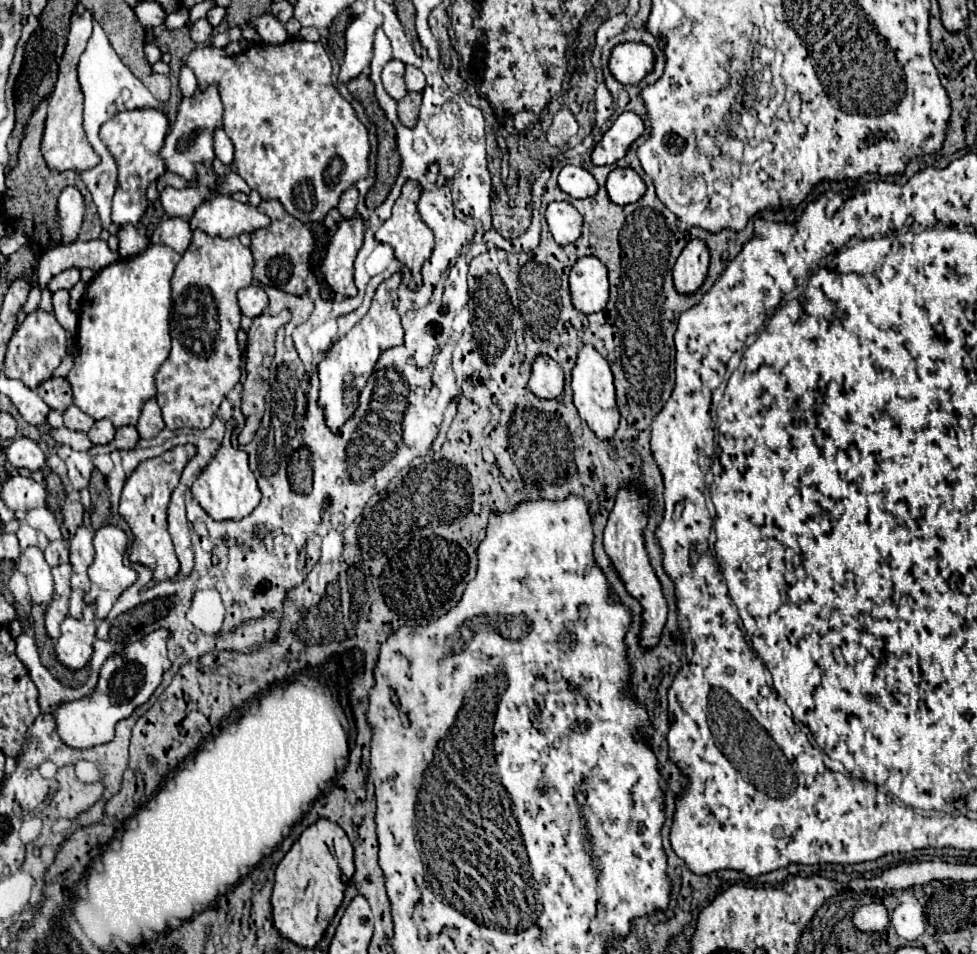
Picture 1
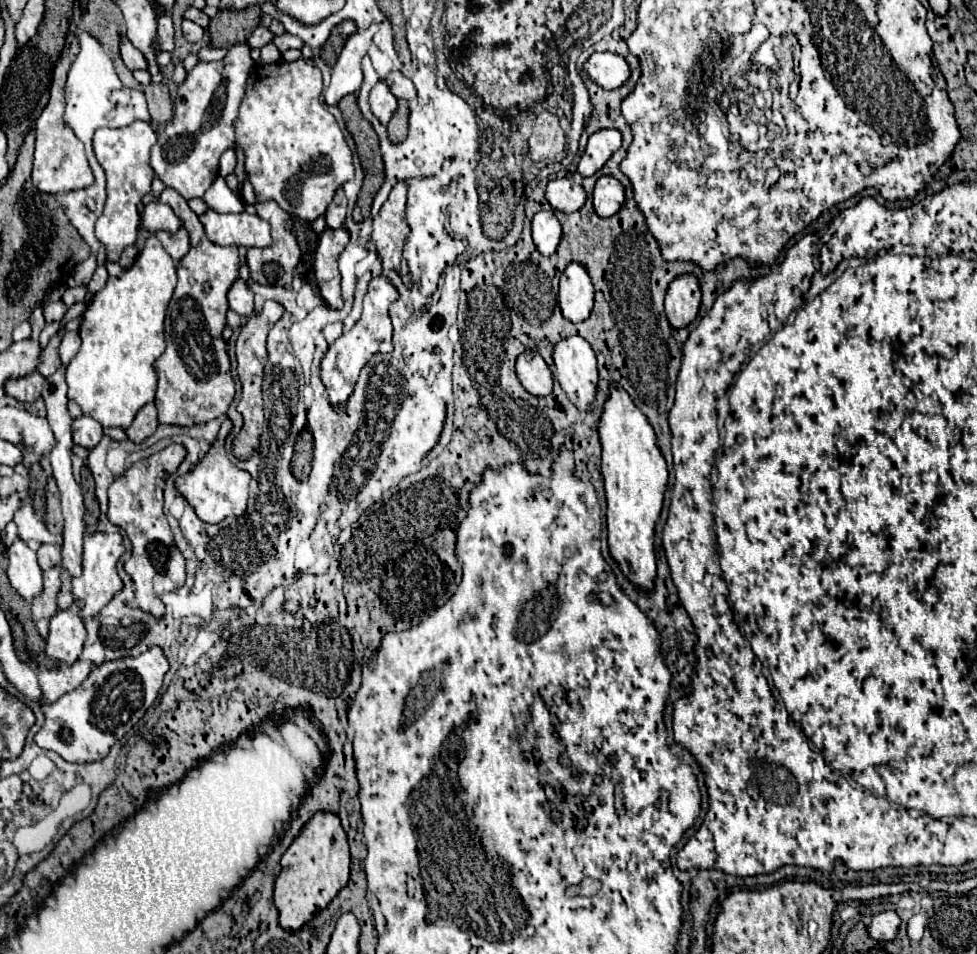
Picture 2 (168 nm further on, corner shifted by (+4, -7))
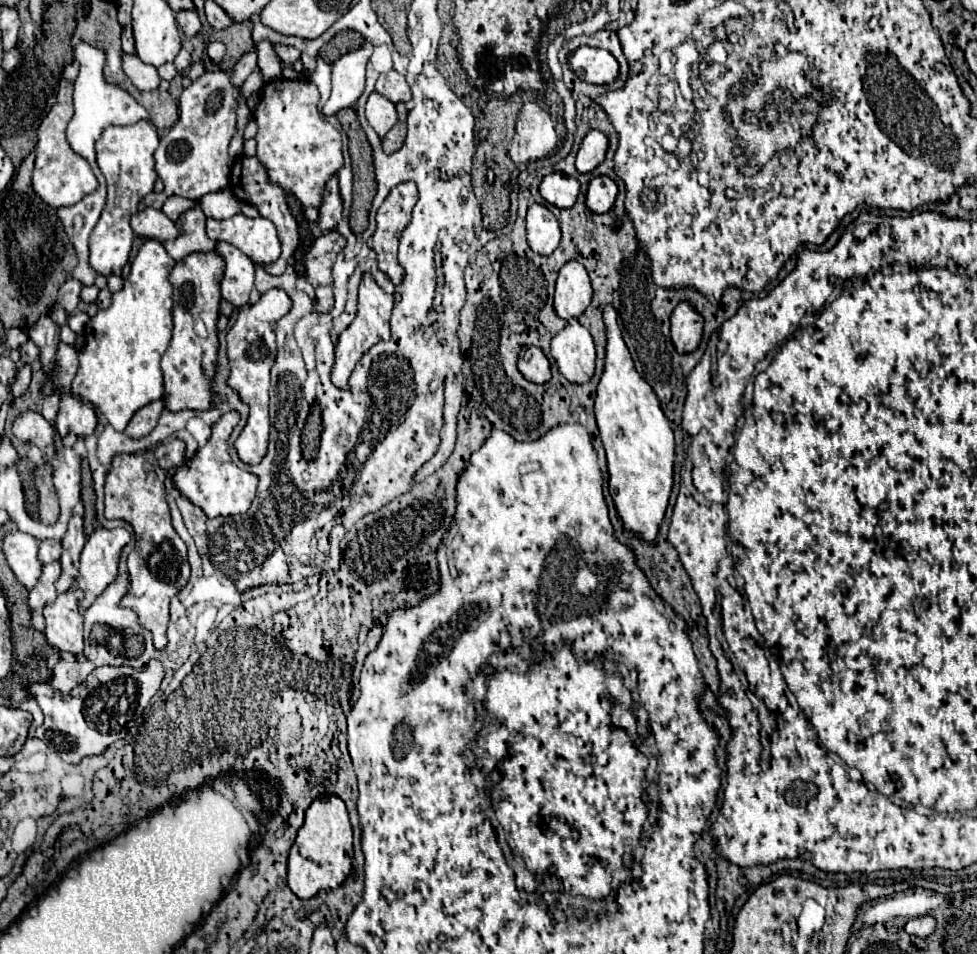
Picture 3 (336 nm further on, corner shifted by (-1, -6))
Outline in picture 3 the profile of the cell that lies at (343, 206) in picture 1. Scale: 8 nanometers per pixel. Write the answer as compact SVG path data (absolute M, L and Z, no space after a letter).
M333 176L327 184L325 184L325 194L323 194L323 204L319 208L319 228L323 232L333 230L343 218L343 202L341 202L341 194L339 194L339 182L337 176Z

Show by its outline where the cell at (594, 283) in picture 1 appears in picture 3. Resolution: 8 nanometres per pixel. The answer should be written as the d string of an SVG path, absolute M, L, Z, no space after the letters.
M571 260L559 270L557 288L555 288L555 312L563 320L579 318L591 304L593 288L589 282L587 268L581 262Z

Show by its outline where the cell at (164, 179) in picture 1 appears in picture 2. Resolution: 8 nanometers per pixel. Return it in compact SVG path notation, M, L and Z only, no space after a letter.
M164 189L160 203L168 205L186 227L192 247L176 265L178 285L168 305L166 321L166 351L156 359L158 373L156 407L160 423L196 425L224 415L234 399L234 381L230 377L230 359L222 329L226 325L228 287L238 279L238 249L220 247L212 243L198 221L198 215L188 207L186 199L180 199L176 191Z

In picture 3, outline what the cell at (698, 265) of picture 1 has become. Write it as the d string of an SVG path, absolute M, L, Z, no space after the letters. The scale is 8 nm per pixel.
M683 300L671 314L671 338L679 352L691 352L699 346L703 334L703 318L693 306Z

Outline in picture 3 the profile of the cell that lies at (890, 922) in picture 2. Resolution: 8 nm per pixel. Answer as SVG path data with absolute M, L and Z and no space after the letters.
M921 916L921 918L911 918L907 920L907 924L903 926L903 930L907 934L915 934L919 938L927 938L933 930L935 930L935 918L933 916Z

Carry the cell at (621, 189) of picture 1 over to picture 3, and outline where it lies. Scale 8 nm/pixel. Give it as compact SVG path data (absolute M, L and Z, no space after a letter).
M597 176L587 190L587 206L595 214L607 214L617 198L617 184L609 176Z

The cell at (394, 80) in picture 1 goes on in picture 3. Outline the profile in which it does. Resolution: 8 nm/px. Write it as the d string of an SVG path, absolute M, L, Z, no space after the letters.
M373 92L367 100L367 120L375 128L375 132L383 138L391 130L391 126L397 122L395 104L389 102L389 98Z

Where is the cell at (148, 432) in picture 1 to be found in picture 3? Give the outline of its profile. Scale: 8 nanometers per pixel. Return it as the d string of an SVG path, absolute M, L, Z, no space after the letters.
M155 400L155 402L151 402L151 404L143 406L143 408L137 410L135 416L131 418L129 426L125 428L125 434L127 434L129 438L135 438L135 440L149 436L151 430L157 426L161 412L163 412L163 402L161 402L161 400Z

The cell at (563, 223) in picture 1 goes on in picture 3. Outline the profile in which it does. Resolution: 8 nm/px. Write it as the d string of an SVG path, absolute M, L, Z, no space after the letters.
M533 204L527 210L527 240L533 252L549 256L559 246L561 228L557 218L541 204Z

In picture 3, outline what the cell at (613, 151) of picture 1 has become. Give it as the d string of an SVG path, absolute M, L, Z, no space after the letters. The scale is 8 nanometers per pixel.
M591 130L585 138L583 138L583 144L579 148L579 154L577 154L577 162L575 162L575 168L579 174L589 174L593 172L603 160L605 160L605 154L609 150L609 140L603 132L599 130Z

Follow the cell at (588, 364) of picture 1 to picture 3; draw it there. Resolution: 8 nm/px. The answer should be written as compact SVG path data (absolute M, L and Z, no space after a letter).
M569 320L551 340L551 356L559 372L573 384L585 384L595 374L595 344L589 330L577 320Z

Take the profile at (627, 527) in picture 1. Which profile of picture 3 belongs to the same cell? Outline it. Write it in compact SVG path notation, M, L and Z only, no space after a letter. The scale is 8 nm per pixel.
M607 306L603 318L607 326L607 354L605 372L597 386L595 416L599 436L607 452L609 494L615 500L623 528L645 542L655 542L673 486L674 433L651 386L637 374L633 366L631 354L617 326L617 312Z

